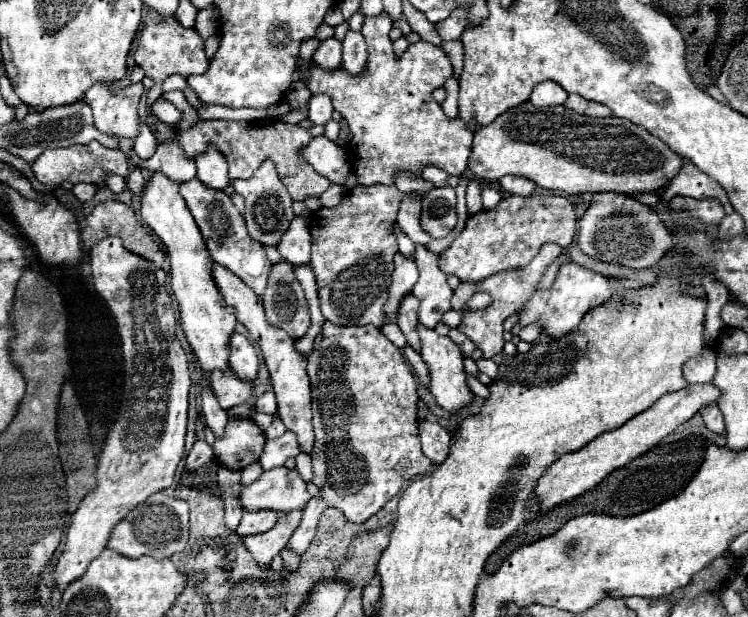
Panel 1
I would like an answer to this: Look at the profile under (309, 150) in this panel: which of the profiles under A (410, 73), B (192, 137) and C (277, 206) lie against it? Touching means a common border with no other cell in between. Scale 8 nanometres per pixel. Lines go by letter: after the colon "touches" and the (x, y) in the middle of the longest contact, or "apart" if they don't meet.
A: touches (348, 158)
B: touches (311, 164)
C: apart

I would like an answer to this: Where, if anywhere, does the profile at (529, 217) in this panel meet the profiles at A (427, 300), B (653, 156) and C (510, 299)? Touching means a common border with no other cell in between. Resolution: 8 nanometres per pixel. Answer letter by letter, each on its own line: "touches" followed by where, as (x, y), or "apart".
A: touches (441, 268)
B: touches (562, 194)
C: touches (514, 268)

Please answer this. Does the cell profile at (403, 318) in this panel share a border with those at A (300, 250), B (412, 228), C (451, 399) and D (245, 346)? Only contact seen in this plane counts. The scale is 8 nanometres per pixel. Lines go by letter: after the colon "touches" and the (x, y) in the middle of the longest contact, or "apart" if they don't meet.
A: apart
B: apart
C: touches (418, 337)
D: apart

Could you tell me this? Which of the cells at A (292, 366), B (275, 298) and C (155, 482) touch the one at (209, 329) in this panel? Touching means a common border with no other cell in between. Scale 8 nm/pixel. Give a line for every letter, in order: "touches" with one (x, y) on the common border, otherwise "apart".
A: touches (222, 295)
B: apart
C: touches (172, 296)

